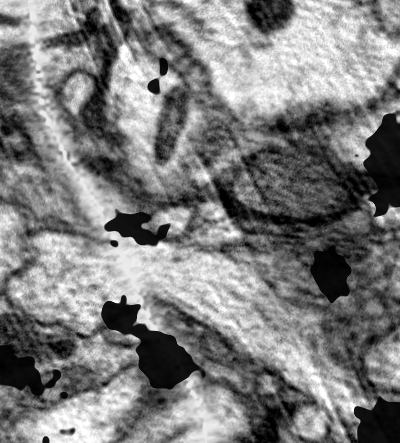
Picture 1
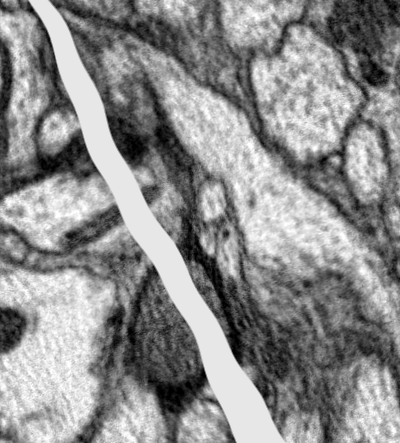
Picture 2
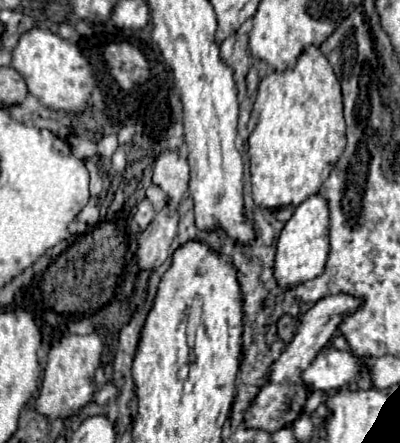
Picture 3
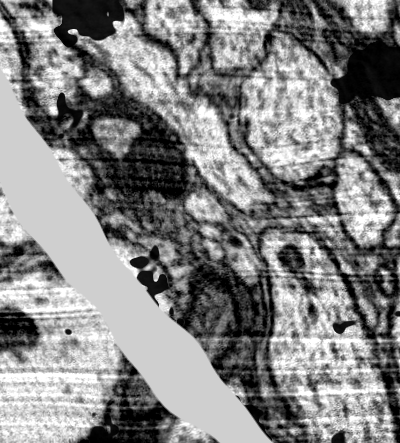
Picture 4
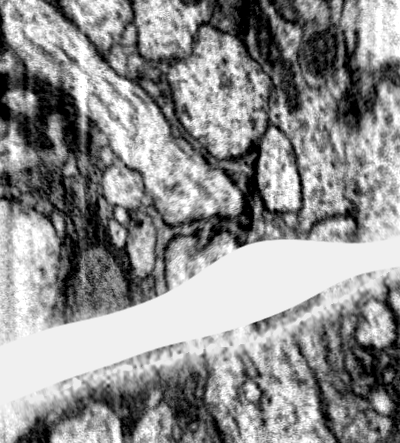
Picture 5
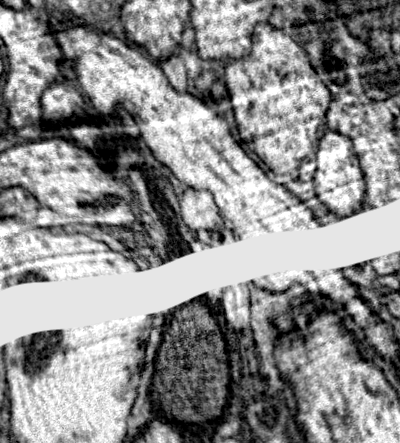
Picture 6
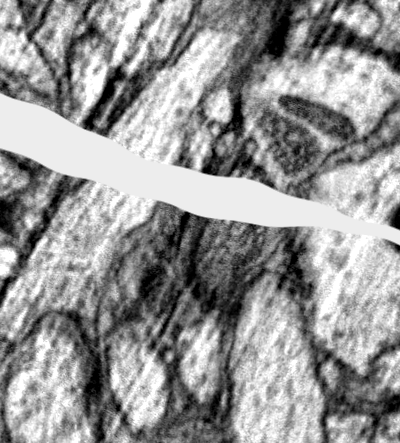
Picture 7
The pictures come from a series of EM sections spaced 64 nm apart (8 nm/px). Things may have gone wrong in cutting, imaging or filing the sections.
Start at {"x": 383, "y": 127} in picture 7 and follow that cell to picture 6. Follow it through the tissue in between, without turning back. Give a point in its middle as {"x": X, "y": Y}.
{"x": 18, "y": 204}

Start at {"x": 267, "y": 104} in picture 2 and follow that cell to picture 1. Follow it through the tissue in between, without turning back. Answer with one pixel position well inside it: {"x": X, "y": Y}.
{"x": 70, "y": 283}

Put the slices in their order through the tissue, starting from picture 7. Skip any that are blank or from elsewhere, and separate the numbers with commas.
7, 1, 2, 6, 5, 3, 4

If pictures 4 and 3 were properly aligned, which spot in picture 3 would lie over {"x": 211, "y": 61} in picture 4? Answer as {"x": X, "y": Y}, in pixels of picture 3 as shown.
{"x": 240, "y": 45}

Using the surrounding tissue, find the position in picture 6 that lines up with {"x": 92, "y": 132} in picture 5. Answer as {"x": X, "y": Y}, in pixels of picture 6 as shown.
{"x": 157, "y": 167}

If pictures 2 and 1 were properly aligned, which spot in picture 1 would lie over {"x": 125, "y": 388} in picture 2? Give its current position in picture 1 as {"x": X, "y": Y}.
{"x": 354, "y": 139}

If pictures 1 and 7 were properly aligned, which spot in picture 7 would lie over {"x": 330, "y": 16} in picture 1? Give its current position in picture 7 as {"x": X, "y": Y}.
{"x": 398, "y": 296}

